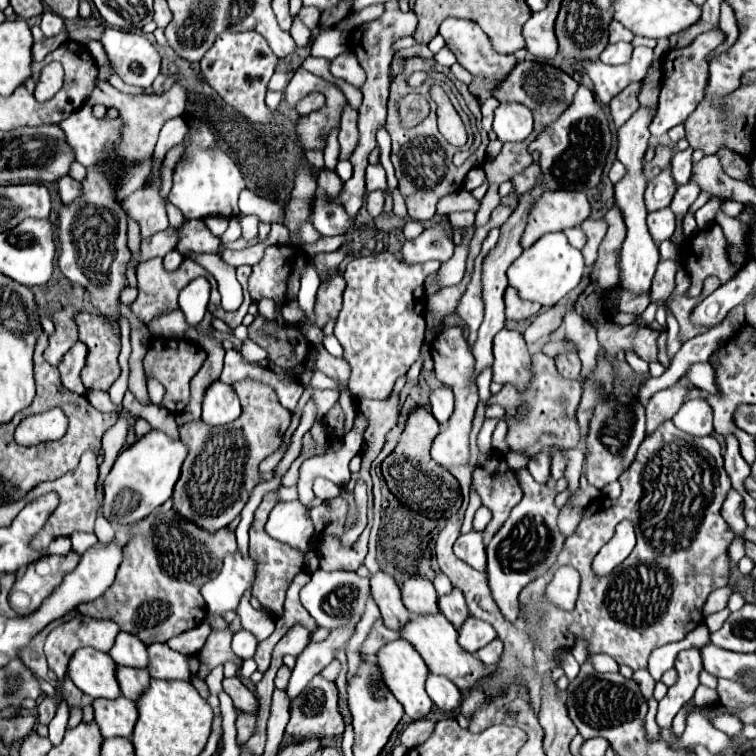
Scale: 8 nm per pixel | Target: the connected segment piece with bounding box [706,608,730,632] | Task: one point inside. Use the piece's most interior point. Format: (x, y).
(714, 621)

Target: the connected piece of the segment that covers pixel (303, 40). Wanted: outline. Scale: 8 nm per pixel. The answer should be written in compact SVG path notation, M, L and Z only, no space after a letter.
M294 20L292 30L290 30L290 36L292 36L294 42L298 44L298 48L304 48L304 46L308 46L308 42L310 42L310 38L312 38L312 30L306 28L300 20Z

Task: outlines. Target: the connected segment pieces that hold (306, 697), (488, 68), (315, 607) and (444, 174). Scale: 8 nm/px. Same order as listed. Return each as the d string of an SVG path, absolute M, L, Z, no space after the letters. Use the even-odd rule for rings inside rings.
M316 676L290 704L288 734L302 738L310 734L340 736L344 732L342 716L336 708L338 690L334 682Z
M446 18L440 26L440 34L446 42L446 48L450 48L450 52L456 56L458 64L468 70L474 80L468 86L470 94L482 104L486 98L492 98L496 88L500 86L500 80L504 80L504 76L508 76L508 72L512 72L512 68L518 64L514 54L500 54L492 48L488 36L482 32L480 26L476 26L470 20L462 20L462 18Z
M316 570L312 572L310 582L300 590L300 602L308 610L308 614L316 620L318 626L324 626L328 630L346 626L346 624L358 624L358 620L364 614L364 604L368 598L368 578L356 576L356 572L324 572ZM340 586L350 586L356 590L356 606L352 604L352 620L342 620L338 616L330 616L322 610L322 604L326 602L328 594L334 592Z
M394 102L388 104L388 120L386 120L388 134L392 138L392 164L396 170L396 178L400 184L400 192L408 206L408 216L418 222L428 222L436 214L436 204L440 198L462 190L466 174L482 166L484 158L474 160L472 164L462 164L460 168L452 164L452 156L456 152L454 146L450 146L444 136L436 128L436 114L428 114L416 128L400 128L400 120L394 110Z

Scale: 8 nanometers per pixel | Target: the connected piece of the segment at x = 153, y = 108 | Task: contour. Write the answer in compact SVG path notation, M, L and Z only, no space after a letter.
M96 82L96 88L92 90L88 104L102 104L102 106L114 106L120 110L120 118L124 120L124 130L122 130L122 140L120 140L120 158L126 162L140 162L146 160L148 156L152 156L156 140L158 140L158 132L164 126L166 120L174 118L174 116L182 116L184 108L186 108L186 88L182 84L174 84L168 92L164 92L162 96L156 94L144 94L144 96L128 96L118 92L110 82Z

